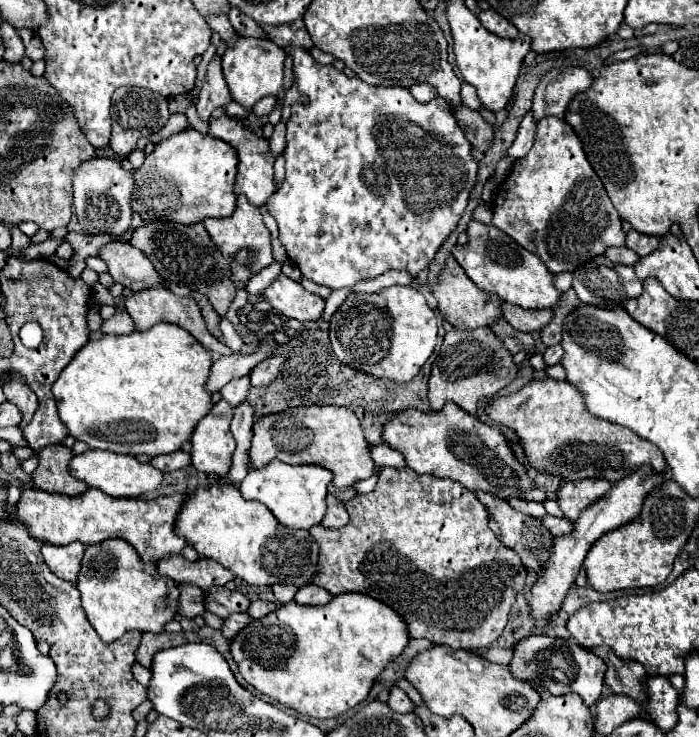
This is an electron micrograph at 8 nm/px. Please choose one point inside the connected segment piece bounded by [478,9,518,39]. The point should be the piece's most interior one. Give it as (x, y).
(494, 22)

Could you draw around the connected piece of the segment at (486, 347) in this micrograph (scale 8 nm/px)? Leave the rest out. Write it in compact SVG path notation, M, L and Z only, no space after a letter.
M454 327L450 333L444 335L440 355L432 363L432 375L428 381L430 407L434 411L440 411L444 403L452 401L458 407L462 407L466 413L476 415L480 401L508 387L514 381L516 373L518 367L510 351L504 347L502 341L498 341L496 333L490 327L482 327L474 331L462 331Z

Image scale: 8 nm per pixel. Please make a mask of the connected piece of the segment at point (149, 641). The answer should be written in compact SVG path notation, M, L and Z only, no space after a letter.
M144 633L142 635L142 643L136 651L136 661L140 665L144 665L146 669L150 669L152 659L158 651L162 649L170 649L170 647L178 647L188 643L184 633L162 633L162 635L154 635L154 633Z

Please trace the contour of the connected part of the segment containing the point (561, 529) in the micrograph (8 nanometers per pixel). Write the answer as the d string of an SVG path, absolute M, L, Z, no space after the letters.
M546 515L546 517L542 519L542 525L546 525L546 529L548 529L548 531L550 531L554 537L566 537L566 535L570 535L570 533L574 531L572 521L568 521L566 517L558 519L558 517Z

